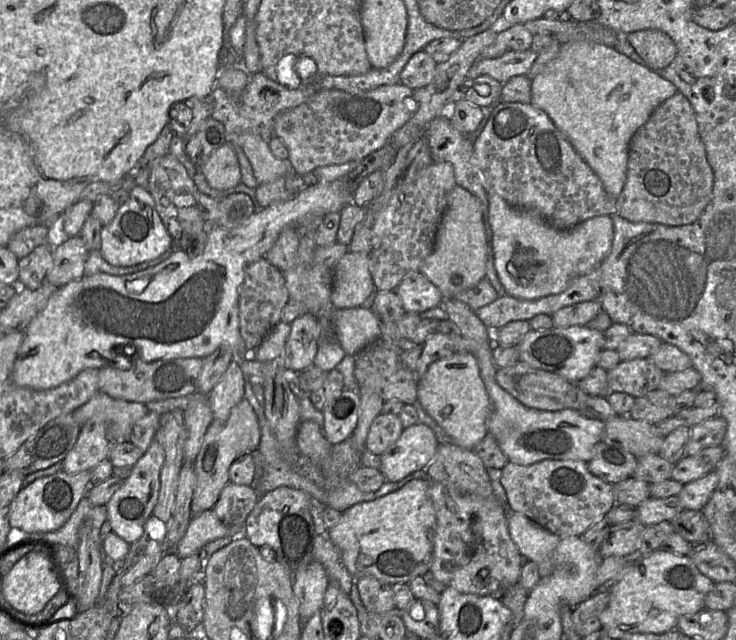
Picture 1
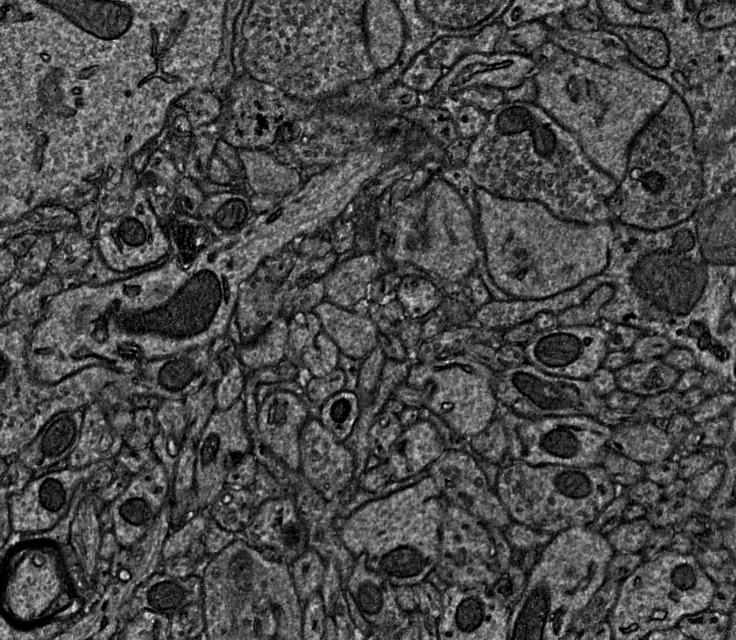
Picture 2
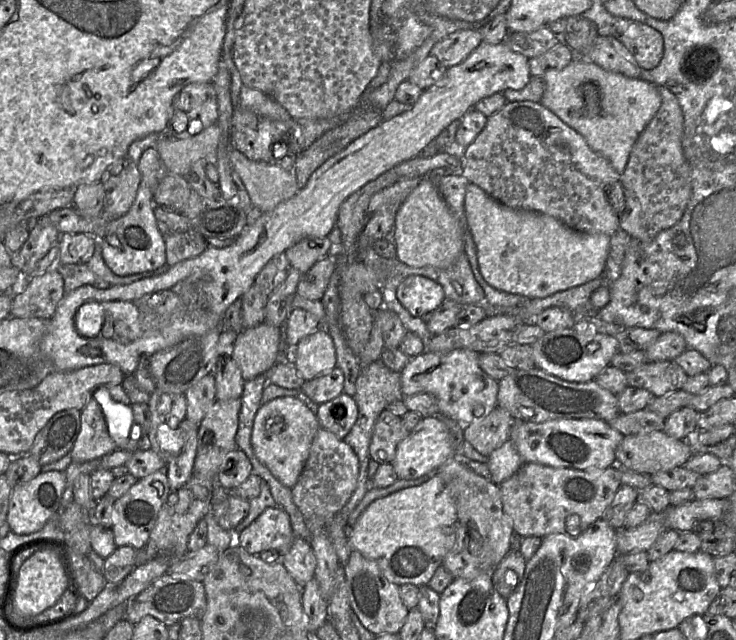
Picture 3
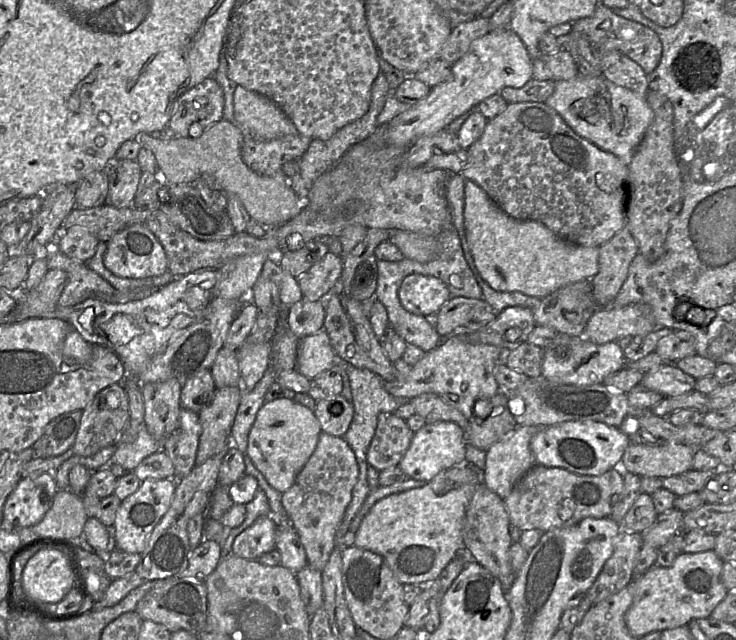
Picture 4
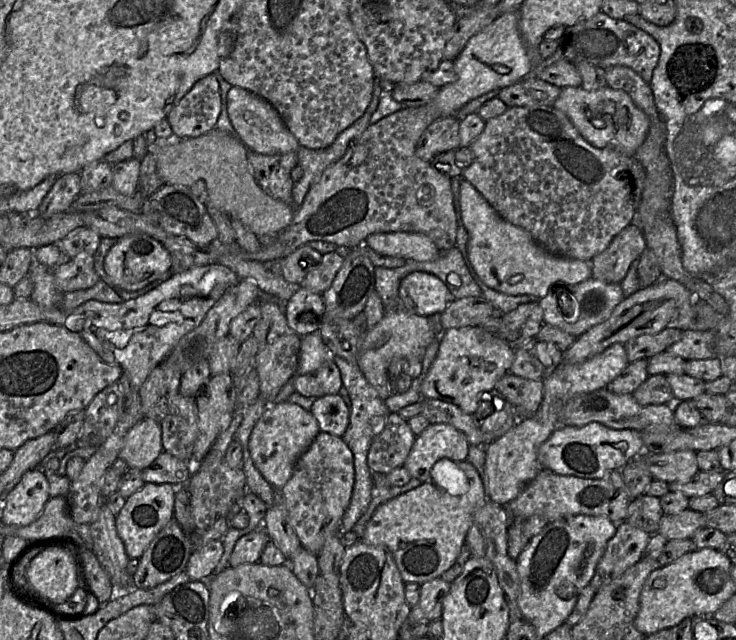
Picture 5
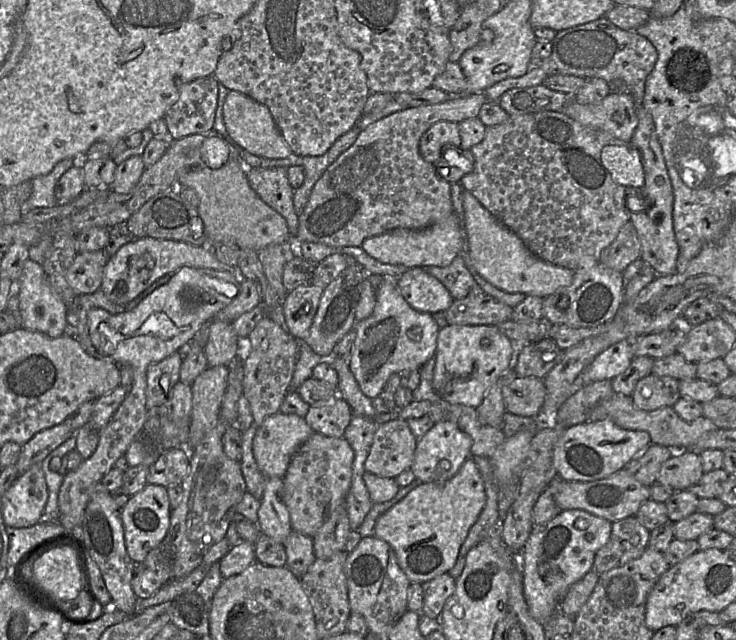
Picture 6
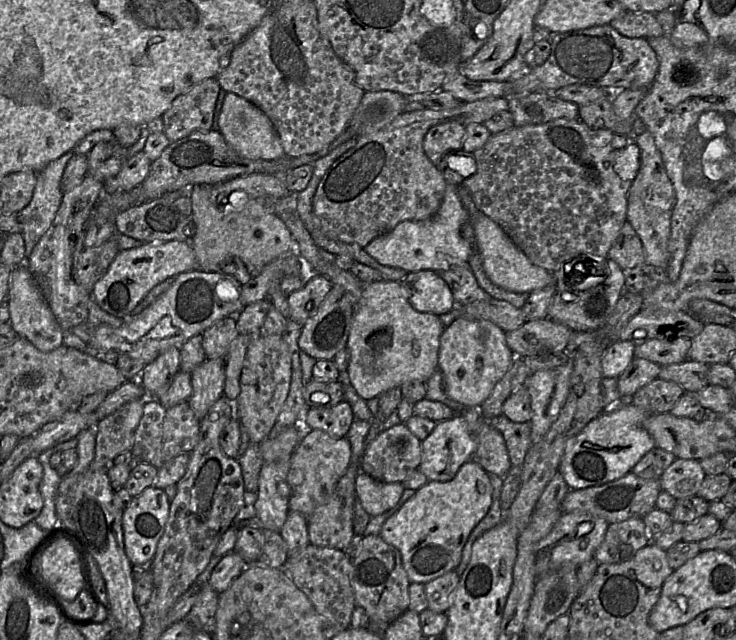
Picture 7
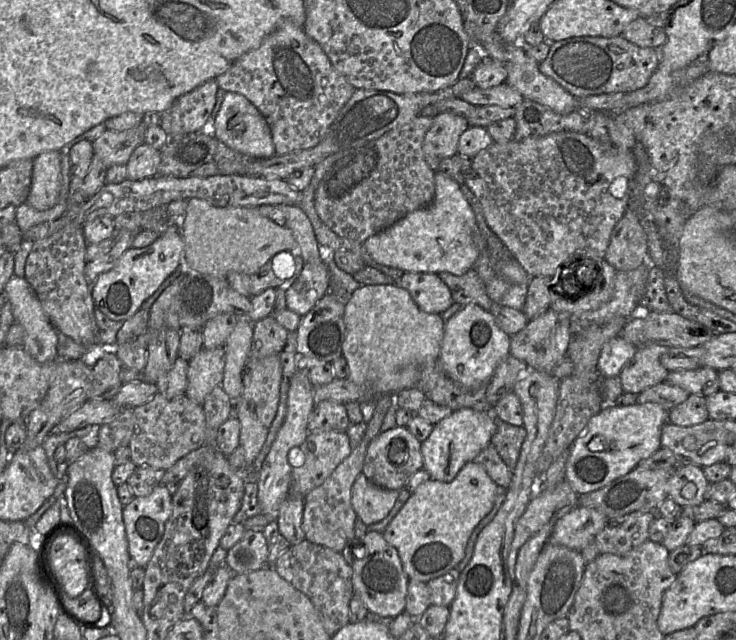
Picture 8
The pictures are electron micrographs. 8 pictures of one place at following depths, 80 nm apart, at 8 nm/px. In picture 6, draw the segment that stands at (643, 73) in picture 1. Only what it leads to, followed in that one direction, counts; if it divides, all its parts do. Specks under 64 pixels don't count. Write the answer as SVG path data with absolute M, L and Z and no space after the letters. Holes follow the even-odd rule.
M610 92L598 104L581 105L574 101L562 113L584 126L607 132L626 143L631 142L638 125L635 102L630 93Z

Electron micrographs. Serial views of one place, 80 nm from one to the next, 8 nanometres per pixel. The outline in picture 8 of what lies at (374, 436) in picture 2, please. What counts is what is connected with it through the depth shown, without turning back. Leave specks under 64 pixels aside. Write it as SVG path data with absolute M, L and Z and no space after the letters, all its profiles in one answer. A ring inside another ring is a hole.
M395 426L380 432L370 442L361 473L379 487L400 490L421 469L423 469L421 442L408 430L407 426Z

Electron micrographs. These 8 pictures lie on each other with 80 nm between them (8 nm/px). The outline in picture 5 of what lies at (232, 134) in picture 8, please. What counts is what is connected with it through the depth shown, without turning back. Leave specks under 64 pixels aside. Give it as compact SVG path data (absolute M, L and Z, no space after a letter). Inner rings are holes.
M232 86L227 95L227 112L241 142L256 153L265 155L297 152L300 147L277 110L266 100L241 87Z

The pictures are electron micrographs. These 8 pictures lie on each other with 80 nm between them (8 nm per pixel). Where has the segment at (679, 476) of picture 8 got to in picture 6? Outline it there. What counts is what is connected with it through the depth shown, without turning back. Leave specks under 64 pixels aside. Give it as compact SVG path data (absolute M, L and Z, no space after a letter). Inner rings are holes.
M694 450L674 451L658 473L657 483L684 491L699 481L704 474L700 454Z

